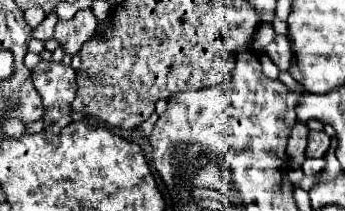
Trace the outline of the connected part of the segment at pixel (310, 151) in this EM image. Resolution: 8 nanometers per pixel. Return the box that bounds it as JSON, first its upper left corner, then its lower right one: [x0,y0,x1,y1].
[307,131,329,157]

